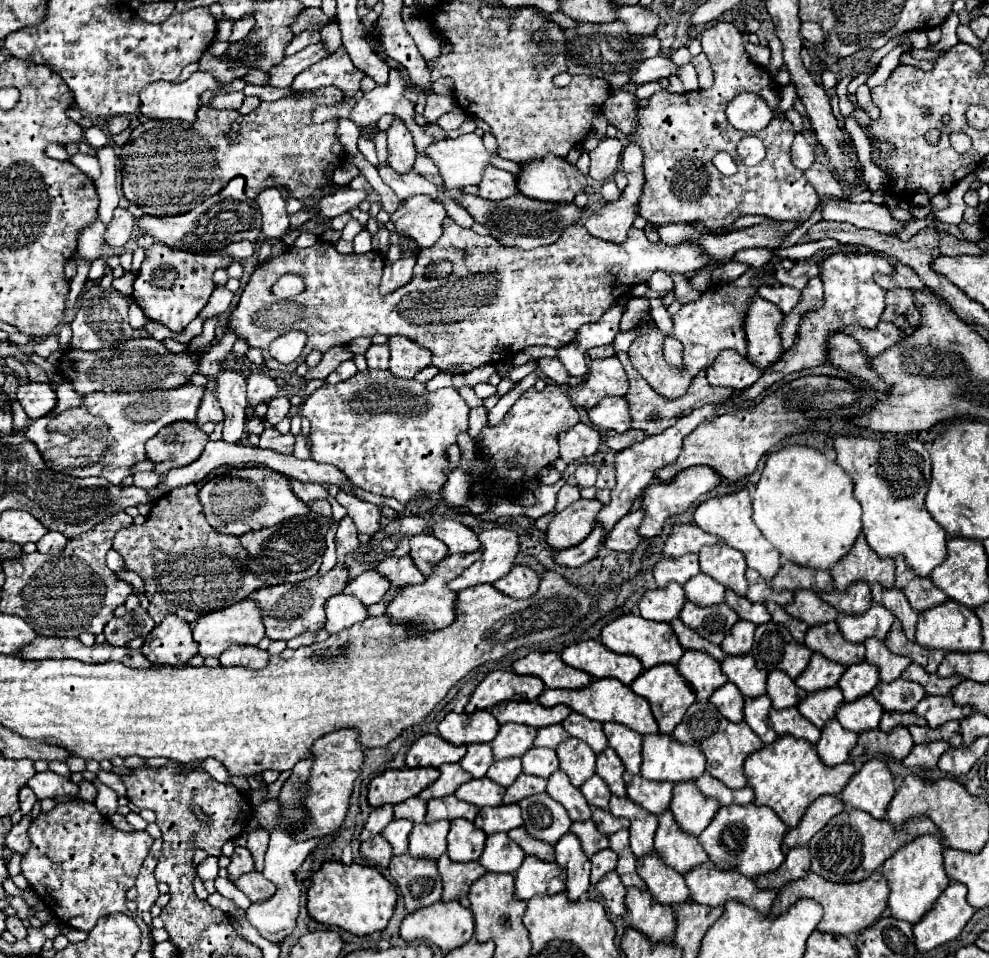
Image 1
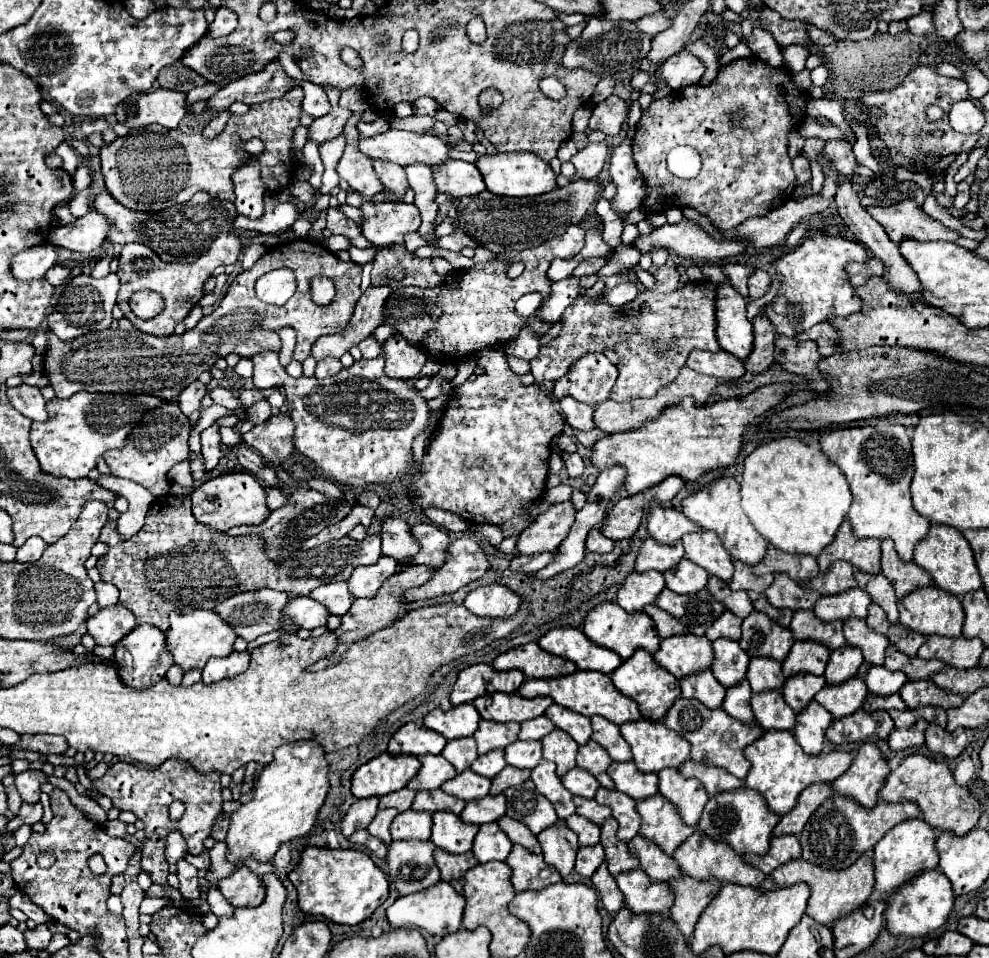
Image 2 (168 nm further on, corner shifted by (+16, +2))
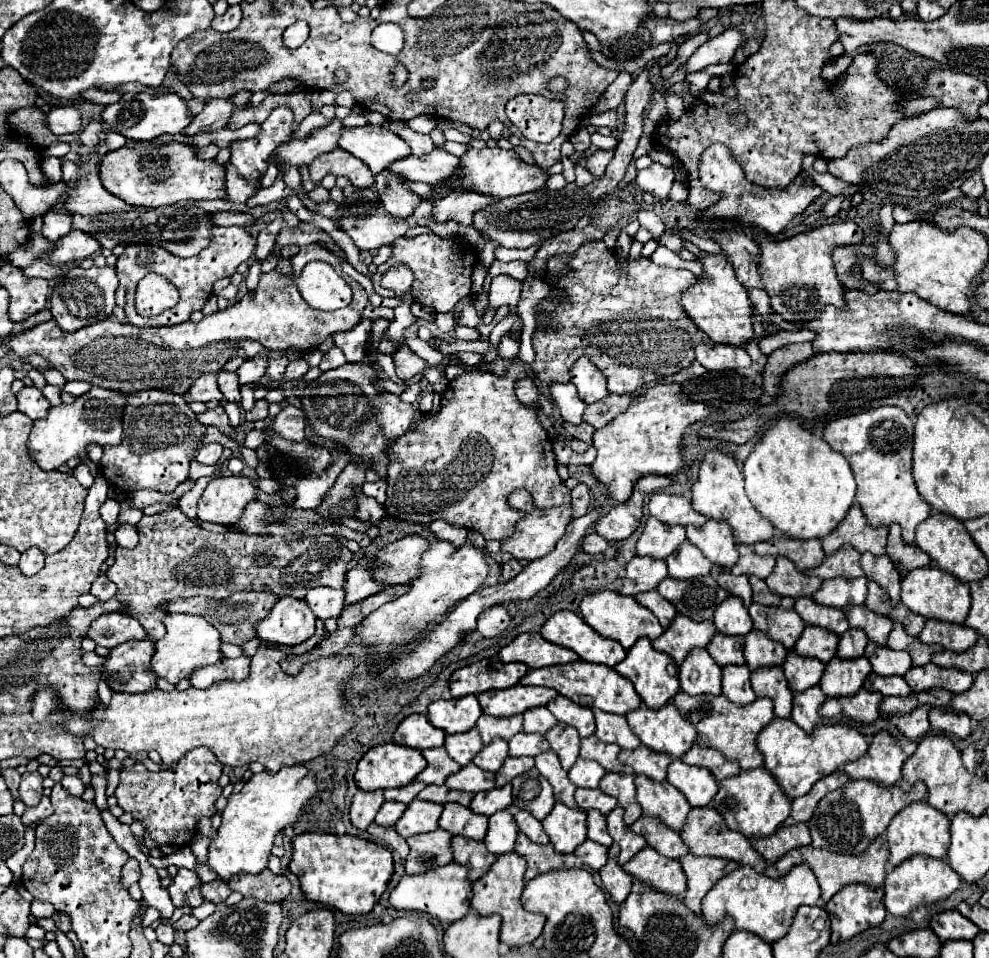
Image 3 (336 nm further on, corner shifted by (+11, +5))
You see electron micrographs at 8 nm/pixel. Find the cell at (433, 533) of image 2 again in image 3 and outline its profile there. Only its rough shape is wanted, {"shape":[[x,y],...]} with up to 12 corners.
{"shape":[[417,533],[377,553],[373,577],[385,585],[409,583],[429,539]]}

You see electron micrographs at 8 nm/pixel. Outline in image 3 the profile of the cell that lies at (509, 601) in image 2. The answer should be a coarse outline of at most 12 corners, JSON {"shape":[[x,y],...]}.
{"shape":[[489,607],[477,617],[483,637],[497,637],[509,625],[507,607]]}

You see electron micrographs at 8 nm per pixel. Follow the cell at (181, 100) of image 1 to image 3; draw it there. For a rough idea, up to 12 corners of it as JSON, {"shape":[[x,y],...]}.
{"shape":[[125,93],[105,107],[109,131],[149,141],[183,133],[193,113],[177,93]]}

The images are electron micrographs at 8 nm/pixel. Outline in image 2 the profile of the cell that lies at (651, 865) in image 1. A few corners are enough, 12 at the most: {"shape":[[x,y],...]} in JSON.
{"shape":[[638,834],[630,854],[654,882],[680,876],[678,862]]}

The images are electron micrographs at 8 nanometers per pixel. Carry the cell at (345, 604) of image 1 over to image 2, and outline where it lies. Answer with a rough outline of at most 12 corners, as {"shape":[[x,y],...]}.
{"shape":[[292,598],[280,630],[326,626],[328,610],[312,598]]}

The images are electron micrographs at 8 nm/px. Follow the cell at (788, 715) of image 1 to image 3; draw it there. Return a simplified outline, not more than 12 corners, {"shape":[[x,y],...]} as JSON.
{"shape":[[781,667],[751,673],[757,697],[769,697],[775,717],[789,719],[793,691]]}

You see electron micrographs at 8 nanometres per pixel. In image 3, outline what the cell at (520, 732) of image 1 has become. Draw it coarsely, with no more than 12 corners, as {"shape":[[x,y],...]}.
{"shape":[[481,715],[477,729],[485,745],[509,741],[523,727],[523,715],[505,719]]}

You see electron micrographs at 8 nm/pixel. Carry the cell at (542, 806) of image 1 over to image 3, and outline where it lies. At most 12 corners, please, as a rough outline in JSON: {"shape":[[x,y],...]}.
{"shape":[[535,767],[515,777],[513,805],[543,821],[553,787]]}

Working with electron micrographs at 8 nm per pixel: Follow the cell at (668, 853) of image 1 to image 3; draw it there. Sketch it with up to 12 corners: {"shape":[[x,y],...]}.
{"shape":[[635,777],[643,817],[681,831],[691,805],[667,781]]}

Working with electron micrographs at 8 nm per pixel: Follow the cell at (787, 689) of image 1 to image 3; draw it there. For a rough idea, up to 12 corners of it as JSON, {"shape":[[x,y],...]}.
{"shape":[[761,631],[745,635],[745,659],[751,671],[781,667],[787,649]]}

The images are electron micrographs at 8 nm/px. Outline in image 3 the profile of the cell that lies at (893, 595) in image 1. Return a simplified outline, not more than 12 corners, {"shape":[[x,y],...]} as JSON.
{"shape":[[861,555],[861,569],[899,605],[901,575],[887,555]]}

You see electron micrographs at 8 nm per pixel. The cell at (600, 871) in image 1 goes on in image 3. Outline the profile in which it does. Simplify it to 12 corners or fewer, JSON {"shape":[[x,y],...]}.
{"shape":[[591,839],[575,849],[585,867],[599,871],[607,861],[607,847]]}

